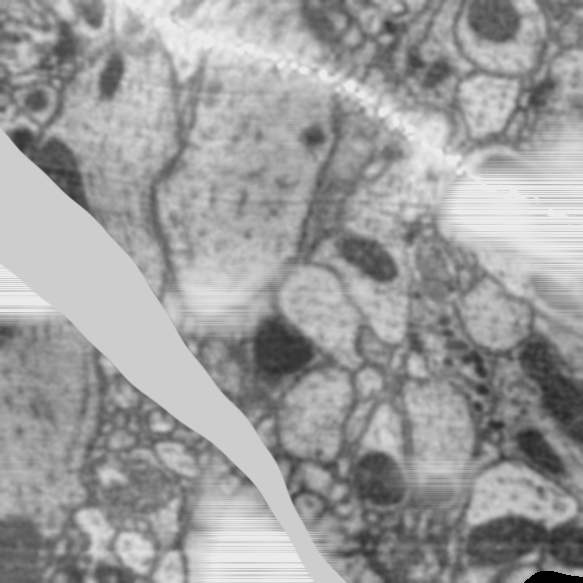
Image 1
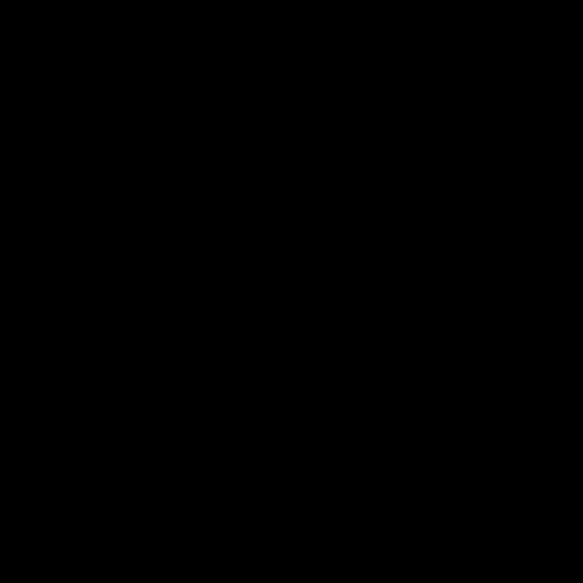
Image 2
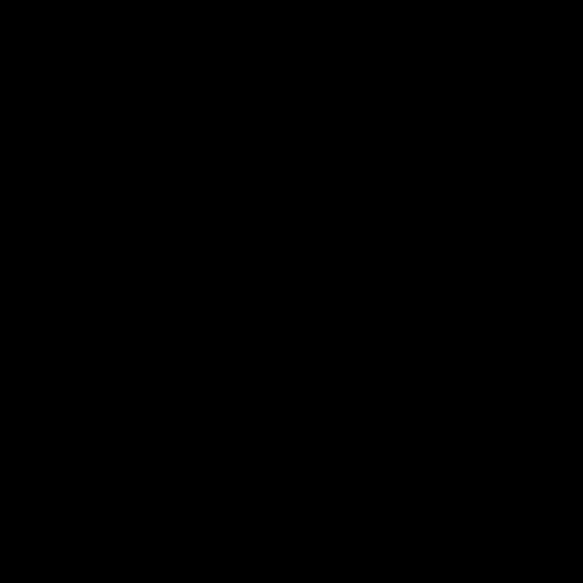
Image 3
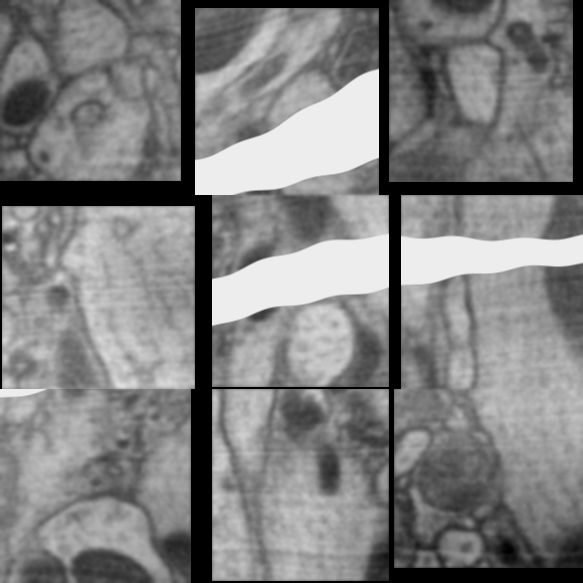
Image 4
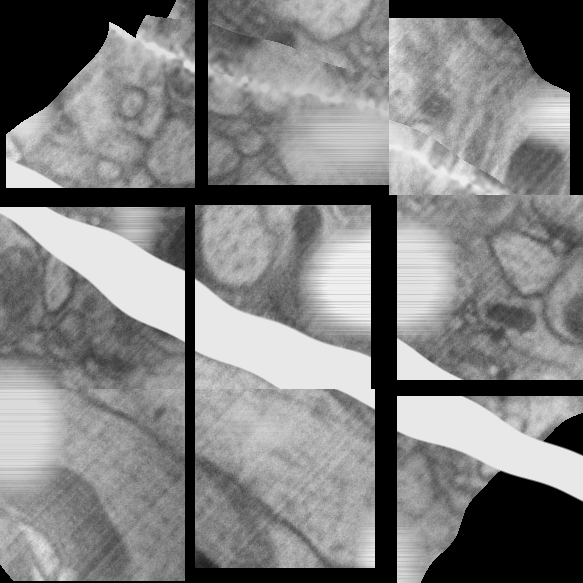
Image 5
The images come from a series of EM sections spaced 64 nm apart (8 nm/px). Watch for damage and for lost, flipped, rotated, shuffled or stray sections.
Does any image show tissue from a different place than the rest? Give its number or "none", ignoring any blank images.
none

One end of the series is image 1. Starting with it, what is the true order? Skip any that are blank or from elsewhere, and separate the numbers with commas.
1, 5, 4

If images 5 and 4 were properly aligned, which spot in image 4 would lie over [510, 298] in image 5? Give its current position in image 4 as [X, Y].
[513, 58]

